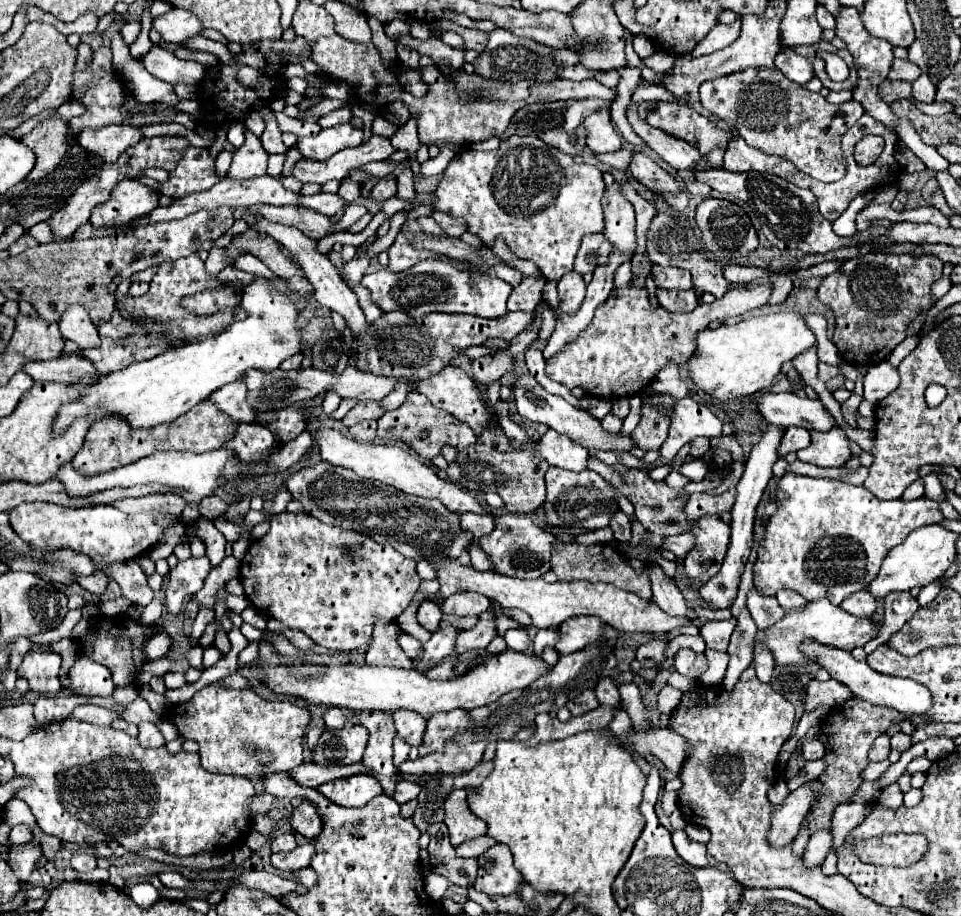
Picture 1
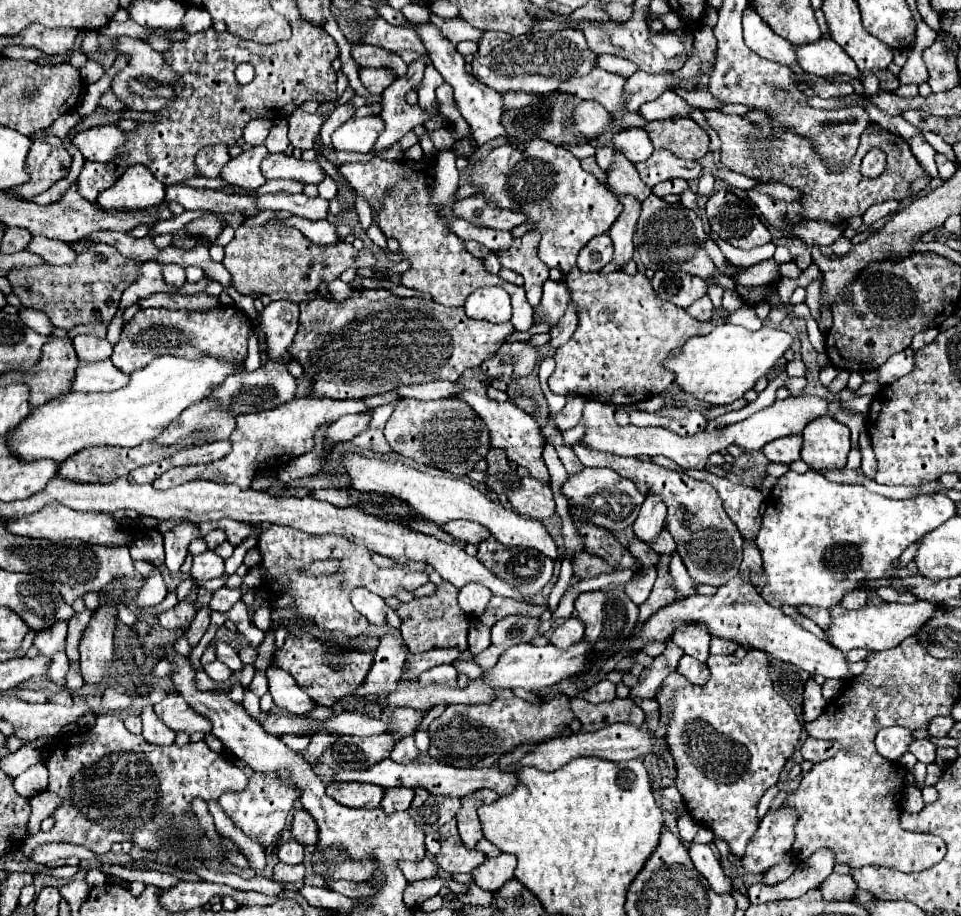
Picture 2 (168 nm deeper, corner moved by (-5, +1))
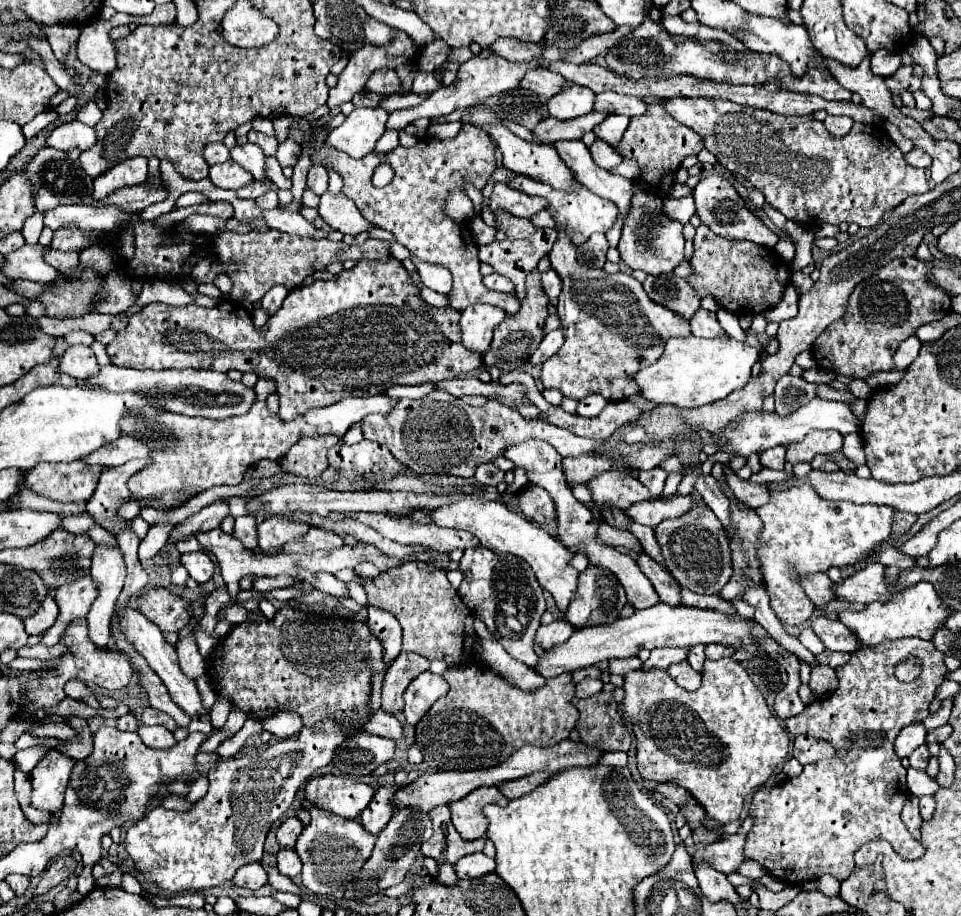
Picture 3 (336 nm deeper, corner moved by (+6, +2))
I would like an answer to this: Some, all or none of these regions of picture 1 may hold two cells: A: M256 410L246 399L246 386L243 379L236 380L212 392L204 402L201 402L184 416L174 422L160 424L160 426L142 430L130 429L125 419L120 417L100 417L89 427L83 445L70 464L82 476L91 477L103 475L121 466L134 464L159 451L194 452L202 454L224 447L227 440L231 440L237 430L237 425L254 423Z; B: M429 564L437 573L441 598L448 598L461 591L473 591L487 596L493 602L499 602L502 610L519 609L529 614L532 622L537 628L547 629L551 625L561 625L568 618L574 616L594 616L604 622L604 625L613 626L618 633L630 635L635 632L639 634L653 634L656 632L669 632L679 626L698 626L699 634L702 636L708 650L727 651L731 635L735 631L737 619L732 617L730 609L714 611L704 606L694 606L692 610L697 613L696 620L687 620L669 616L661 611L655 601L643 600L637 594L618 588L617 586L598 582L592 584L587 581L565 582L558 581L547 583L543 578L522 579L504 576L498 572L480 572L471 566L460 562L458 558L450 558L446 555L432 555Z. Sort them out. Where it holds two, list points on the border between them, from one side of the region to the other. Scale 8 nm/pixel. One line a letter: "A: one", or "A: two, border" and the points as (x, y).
A: two, border (206, 399), (233, 422), (238, 424)
B: two, border (731, 617), (705, 621), (699, 627)

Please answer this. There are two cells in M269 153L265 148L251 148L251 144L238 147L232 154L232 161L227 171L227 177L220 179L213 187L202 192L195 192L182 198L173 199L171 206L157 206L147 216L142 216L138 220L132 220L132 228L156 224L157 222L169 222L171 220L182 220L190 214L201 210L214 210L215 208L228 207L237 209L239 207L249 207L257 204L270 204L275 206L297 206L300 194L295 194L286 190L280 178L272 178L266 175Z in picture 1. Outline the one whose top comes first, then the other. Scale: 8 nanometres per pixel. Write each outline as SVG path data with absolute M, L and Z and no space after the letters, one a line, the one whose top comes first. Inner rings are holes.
M251 144L238 147L232 154L227 178L245 181L266 176L269 155L265 148L251 148Z
M271 176L255 177L250 180L232 180L229 178L220 179L213 187L202 192L195 192L182 198L173 199L171 206L157 206L147 216L142 216L138 220L132 220L130 225L132 228L147 226L148 224L156 224L157 222L169 222L171 220L182 220L190 214L201 210L214 210L215 208L228 207L237 209L239 207L249 207L257 204L270 204L275 206L297 206L300 194L295 194L286 190L280 178L272 178Z

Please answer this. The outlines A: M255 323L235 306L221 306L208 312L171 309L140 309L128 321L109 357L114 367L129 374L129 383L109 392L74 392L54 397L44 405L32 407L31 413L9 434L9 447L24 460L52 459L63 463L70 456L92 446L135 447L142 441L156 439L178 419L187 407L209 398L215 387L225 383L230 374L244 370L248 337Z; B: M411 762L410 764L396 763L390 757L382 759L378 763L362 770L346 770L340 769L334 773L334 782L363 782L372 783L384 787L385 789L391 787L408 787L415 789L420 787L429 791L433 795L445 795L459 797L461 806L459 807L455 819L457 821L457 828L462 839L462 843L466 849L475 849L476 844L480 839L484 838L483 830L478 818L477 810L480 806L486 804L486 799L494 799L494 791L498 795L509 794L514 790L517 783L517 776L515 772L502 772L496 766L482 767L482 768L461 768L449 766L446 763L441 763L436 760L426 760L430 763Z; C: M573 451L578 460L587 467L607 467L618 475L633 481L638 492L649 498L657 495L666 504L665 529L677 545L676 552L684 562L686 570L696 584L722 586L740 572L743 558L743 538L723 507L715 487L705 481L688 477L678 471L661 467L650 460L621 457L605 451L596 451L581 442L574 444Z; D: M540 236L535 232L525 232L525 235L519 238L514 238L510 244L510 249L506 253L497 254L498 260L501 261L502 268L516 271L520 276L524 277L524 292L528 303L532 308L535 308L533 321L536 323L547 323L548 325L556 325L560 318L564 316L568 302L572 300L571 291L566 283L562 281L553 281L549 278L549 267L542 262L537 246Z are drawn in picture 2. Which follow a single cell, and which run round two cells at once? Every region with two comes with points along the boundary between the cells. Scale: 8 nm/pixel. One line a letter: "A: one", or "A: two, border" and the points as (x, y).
A: two, border (243, 362), (211, 354), (192, 359), (174, 354), (160, 354), (129, 374)
B: two, border (493, 791), (485, 787), (479, 788), (460, 798)
C: one
D: two, border (549, 278), (543, 283), (540, 300), (534, 307)

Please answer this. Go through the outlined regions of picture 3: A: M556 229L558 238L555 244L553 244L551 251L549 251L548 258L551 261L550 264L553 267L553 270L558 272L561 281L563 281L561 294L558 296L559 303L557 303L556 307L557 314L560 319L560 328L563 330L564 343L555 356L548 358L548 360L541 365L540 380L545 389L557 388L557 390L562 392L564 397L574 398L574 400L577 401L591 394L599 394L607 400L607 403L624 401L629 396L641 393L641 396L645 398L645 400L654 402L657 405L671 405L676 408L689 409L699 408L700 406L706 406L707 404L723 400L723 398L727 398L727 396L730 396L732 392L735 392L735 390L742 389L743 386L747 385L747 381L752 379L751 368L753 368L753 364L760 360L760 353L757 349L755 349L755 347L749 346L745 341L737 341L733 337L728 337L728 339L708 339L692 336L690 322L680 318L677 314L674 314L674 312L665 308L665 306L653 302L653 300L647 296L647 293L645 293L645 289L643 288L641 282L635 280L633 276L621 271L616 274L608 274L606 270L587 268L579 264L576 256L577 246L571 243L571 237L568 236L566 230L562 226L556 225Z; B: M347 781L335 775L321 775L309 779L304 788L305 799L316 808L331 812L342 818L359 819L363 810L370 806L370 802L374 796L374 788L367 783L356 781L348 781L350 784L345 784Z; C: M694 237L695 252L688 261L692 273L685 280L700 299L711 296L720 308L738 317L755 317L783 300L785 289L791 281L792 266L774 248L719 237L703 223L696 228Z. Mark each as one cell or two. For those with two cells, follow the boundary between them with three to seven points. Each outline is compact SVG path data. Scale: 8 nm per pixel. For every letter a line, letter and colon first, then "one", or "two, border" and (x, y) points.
A: two, border (690, 335), (671, 337), (659, 357), (633, 376), (631, 379), (640, 392)
B: one
C: one

